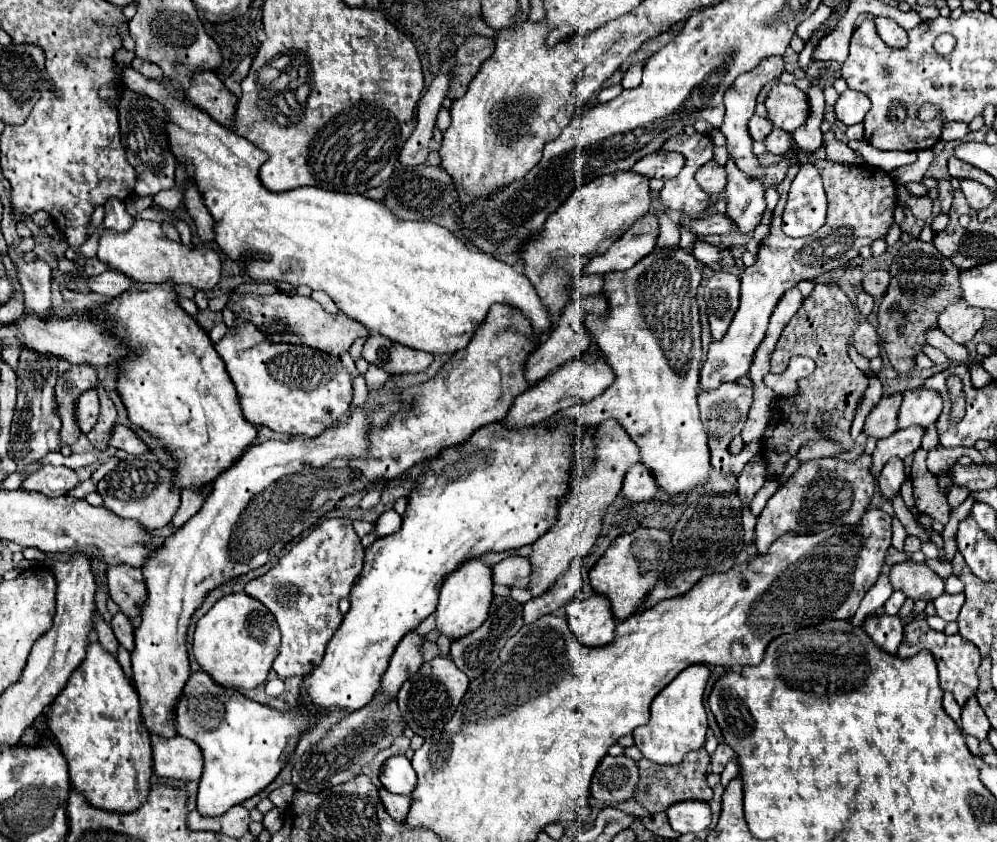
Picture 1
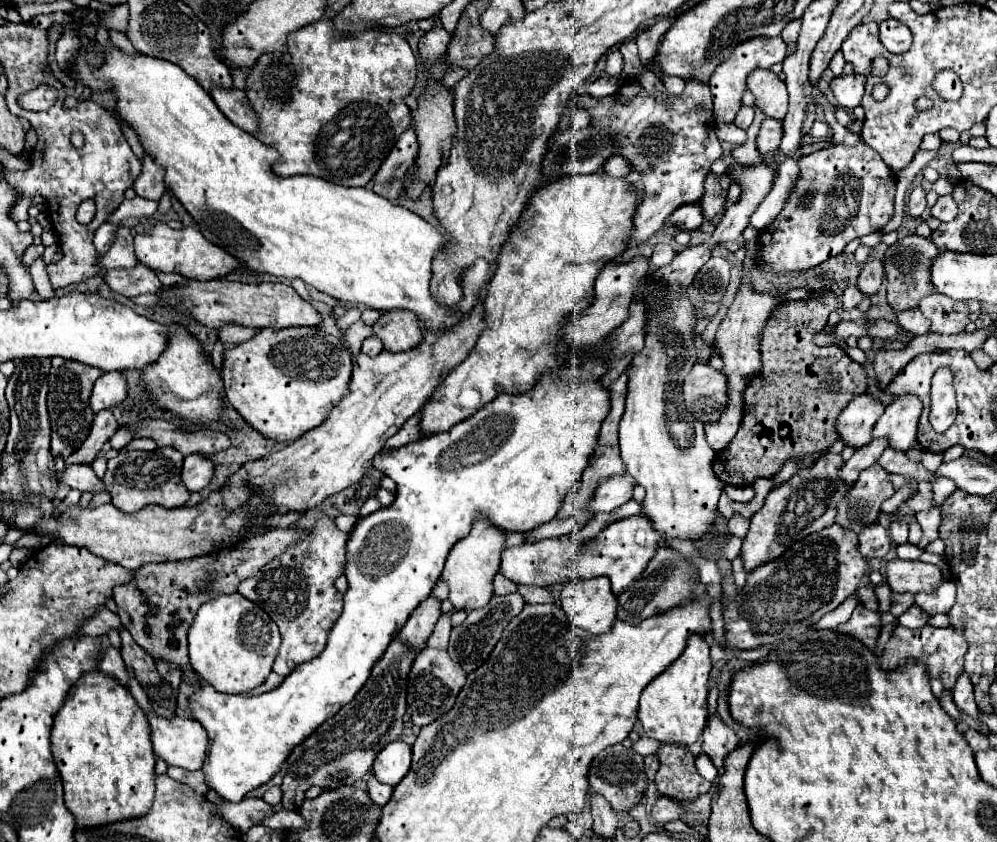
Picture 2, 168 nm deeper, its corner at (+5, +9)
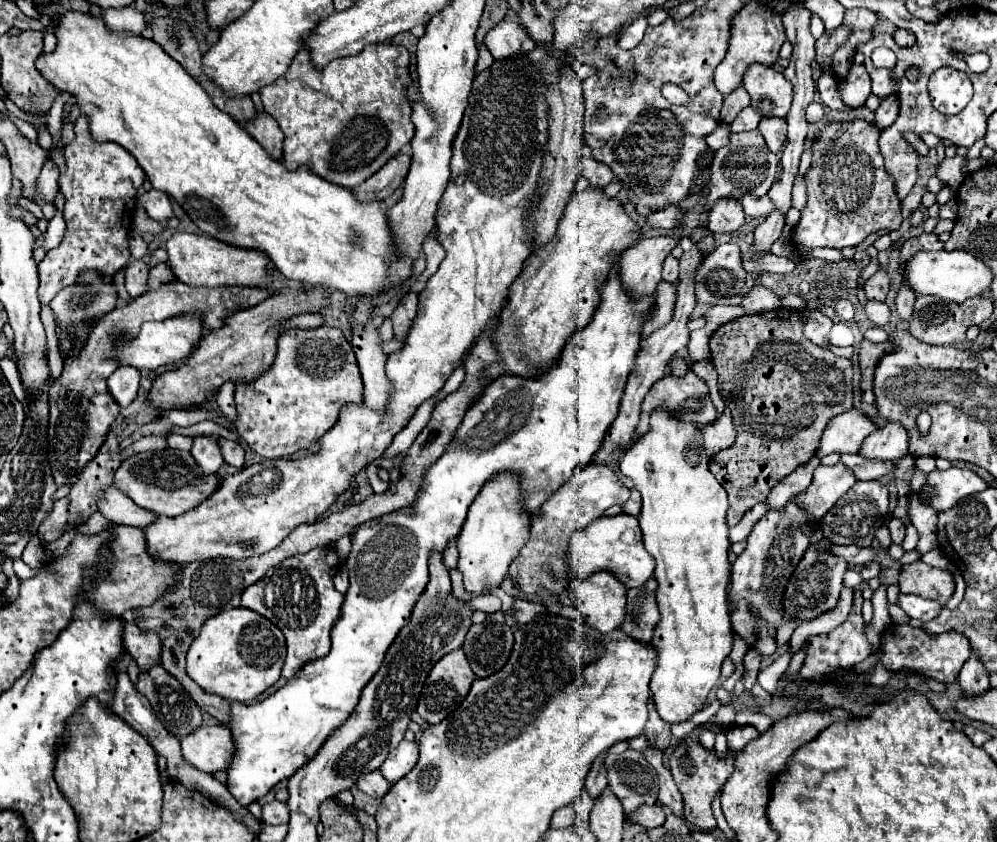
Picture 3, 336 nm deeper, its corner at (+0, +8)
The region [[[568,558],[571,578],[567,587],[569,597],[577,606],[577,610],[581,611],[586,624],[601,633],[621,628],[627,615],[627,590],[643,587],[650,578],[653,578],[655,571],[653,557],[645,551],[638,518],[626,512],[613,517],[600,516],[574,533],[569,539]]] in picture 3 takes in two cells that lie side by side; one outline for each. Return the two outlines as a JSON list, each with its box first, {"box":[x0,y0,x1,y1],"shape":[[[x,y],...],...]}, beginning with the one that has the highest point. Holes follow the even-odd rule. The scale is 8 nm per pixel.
[{"box":[569,512,655,590],"shape":[[[626,512],[614,515],[613,517],[600,516],[592,523],[586,525],[580,531],[577,531],[569,539],[569,577],[580,579],[588,575],[592,575],[597,570],[606,570],[614,573],[627,590],[643,587],[650,578],[653,578],[655,571],[655,562],[653,562],[652,555],[645,551],[643,543],[643,535],[639,527],[637,516],[632,516]]]},{"box":[567,570,627,633],"shape":[[[601,570],[580,579],[571,578],[567,587],[569,597],[581,611],[589,627],[608,633],[621,628],[627,615],[627,587],[610,571]]]}]

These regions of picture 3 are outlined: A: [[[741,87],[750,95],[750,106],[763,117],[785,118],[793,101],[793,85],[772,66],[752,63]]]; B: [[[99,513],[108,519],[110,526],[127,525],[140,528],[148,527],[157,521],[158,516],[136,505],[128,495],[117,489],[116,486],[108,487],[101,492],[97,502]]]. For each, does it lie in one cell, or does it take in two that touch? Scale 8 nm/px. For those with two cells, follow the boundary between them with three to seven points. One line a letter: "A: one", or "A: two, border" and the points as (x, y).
A: one
B: one

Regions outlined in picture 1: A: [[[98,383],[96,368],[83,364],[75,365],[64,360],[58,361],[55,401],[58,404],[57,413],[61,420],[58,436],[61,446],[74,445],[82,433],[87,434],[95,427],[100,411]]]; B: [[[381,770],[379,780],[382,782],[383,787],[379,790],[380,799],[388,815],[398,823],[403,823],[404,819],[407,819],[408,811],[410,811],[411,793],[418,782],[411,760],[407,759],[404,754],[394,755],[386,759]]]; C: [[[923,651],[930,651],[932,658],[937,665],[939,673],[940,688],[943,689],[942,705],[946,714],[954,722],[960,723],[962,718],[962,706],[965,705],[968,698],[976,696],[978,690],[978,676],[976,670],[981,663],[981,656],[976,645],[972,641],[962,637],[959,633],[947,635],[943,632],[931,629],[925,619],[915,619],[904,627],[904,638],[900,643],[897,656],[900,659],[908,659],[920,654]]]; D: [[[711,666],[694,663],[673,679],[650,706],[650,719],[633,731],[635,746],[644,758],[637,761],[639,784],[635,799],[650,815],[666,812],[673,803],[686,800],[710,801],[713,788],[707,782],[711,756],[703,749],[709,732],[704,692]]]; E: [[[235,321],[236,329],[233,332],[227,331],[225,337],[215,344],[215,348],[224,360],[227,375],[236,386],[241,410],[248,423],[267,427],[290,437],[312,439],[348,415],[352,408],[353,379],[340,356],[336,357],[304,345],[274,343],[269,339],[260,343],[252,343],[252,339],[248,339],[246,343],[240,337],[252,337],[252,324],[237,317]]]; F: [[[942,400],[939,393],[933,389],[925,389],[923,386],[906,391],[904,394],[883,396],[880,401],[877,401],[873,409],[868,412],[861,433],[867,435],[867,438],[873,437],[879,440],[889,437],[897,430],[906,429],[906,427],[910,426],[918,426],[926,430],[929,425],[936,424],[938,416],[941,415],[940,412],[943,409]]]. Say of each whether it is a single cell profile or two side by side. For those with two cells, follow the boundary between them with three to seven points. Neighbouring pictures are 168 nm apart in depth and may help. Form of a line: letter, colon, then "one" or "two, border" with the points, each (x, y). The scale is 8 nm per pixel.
A: two, border (96, 388), (92, 387), (86, 390), (75, 403), (76, 424), (83, 432)
B: two, border (382, 788), (396, 794), (410, 796)
C: two, border (943, 692), (949, 690), (953, 694), (953, 698), (961, 706)
D: two, border (702, 749), (691, 750), (675, 764), (665, 765), (644, 758)
E: one
F: two, border (902, 394), (897, 411), (897, 429)

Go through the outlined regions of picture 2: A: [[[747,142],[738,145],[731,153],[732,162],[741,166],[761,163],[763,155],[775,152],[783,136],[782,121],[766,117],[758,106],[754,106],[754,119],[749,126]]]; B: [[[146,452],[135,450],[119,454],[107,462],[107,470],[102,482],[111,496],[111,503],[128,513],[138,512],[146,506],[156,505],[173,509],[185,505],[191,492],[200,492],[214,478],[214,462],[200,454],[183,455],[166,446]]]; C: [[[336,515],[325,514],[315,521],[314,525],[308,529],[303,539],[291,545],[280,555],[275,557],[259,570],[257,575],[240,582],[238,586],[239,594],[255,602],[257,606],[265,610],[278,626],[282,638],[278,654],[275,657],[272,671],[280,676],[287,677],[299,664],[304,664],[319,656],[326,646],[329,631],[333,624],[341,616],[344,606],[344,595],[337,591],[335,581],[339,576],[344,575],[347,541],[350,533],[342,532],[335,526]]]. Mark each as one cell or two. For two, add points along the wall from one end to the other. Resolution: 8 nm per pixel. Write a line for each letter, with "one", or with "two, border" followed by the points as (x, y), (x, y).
A: two, border (765, 116), (760, 123), (755, 138), (756, 149), (762, 155)
B: two, border (184, 457), (179, 480), (189, 493)
C: one

